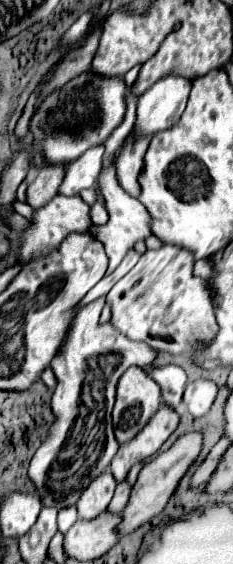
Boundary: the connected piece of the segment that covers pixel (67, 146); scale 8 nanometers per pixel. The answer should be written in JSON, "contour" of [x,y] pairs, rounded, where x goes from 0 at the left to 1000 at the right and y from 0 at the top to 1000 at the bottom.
{"contour":[[[378,124],[361,135],[335,135],[326,142],[300,142],[258,163],[223,163],[223,170],[206,170],[206,177],[189,177],[189,184],[172,184],[137,206],[155,262],[172,259],[215,291],[318,287],[378,262],[446,255],[472,234],[515,220],[541,199],[532,170],[532,142],[446,142],[438,135],[395,135],[395,124]]]}

